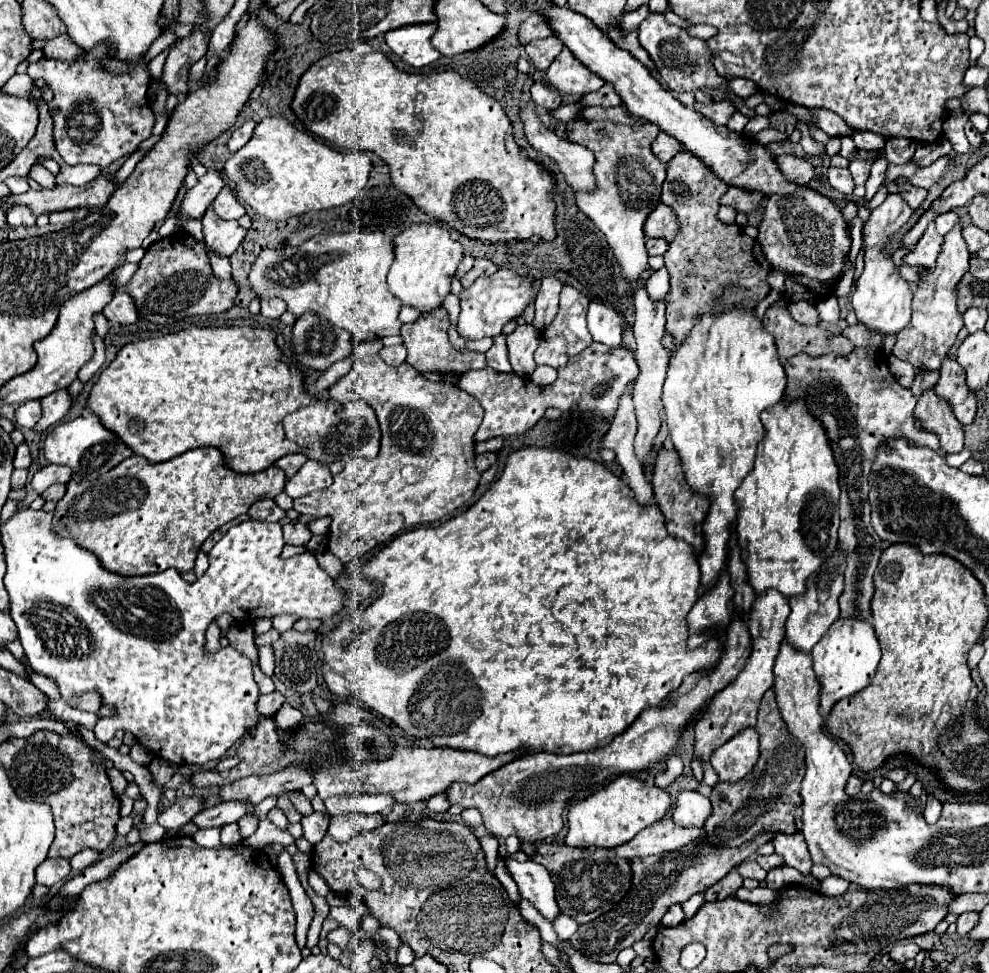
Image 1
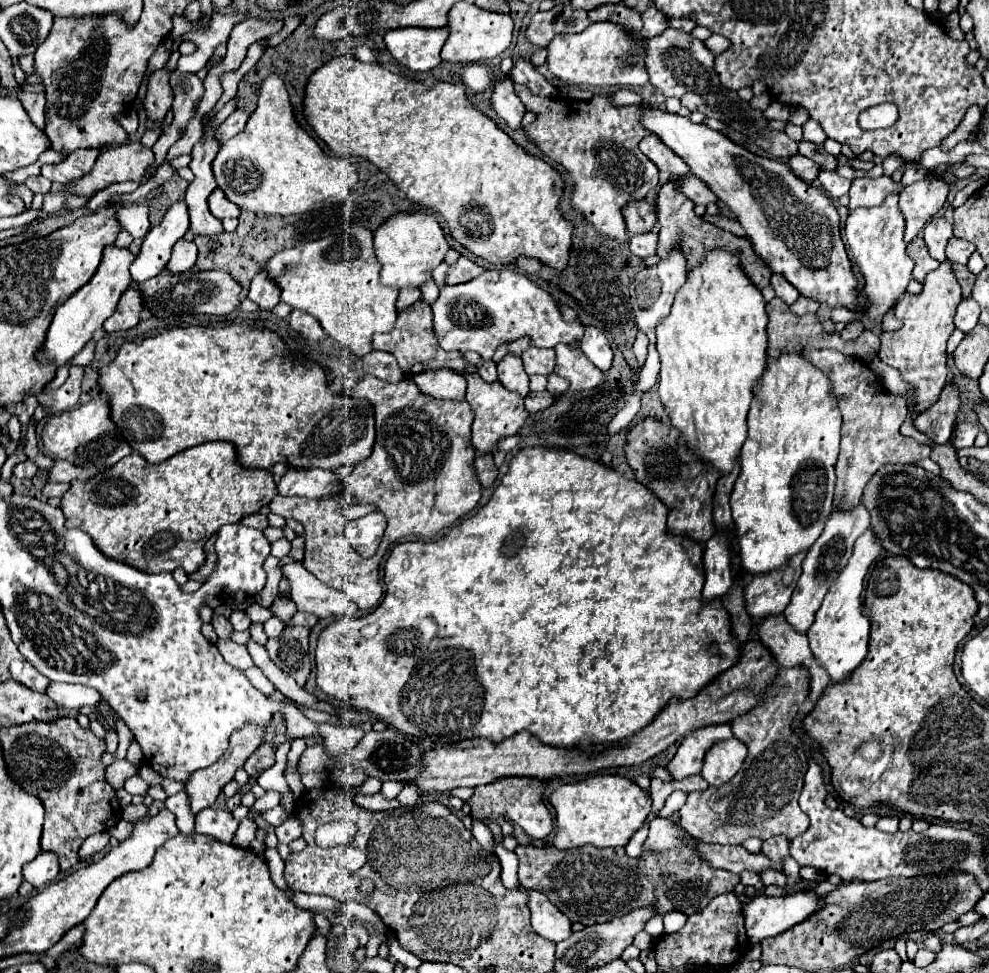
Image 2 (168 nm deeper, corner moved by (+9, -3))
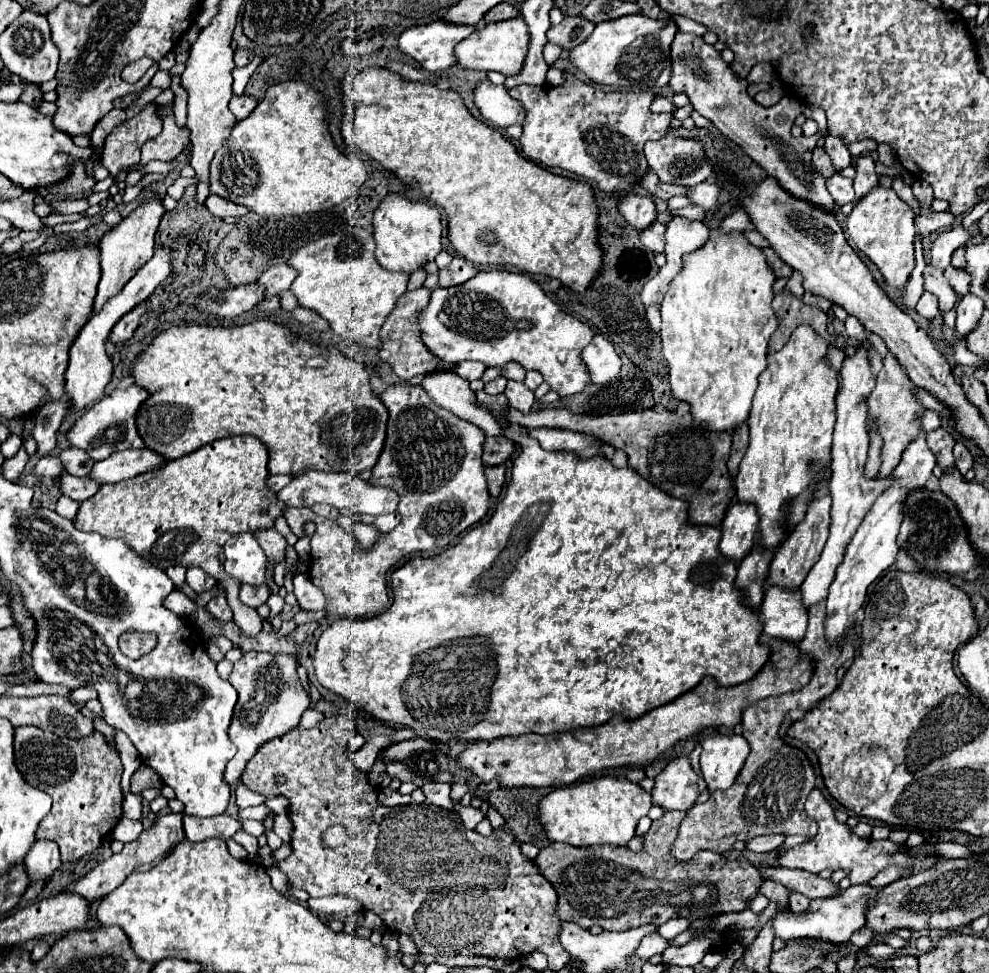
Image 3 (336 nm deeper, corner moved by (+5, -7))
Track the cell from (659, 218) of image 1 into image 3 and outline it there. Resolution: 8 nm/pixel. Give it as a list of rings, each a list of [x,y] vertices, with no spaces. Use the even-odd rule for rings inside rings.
[[[627,193],[623,199],[619,199],[617,209],[627,219],[627,223],[631,223],[631,227],[637,227],[639,231],[649,227],[657,217],[653,199],[635,193]]]

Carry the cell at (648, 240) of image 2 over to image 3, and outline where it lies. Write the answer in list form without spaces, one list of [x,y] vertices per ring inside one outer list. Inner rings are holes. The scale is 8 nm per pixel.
[[[653,221],[651,227],[641,231],[641,243],[651,249],[653,253],[661,253],[665,247],[665,225],[659,221]]]

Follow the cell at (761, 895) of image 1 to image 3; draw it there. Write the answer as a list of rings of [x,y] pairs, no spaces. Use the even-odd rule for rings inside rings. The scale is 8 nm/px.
[[[851,885],[847,891],[841,891],[837,899],[813,899],[809,911],[805,913],[793,913],[785,911],[785,915],[777,915],[773,919],[775,937],[783,941],[791,939],[821,939],[825,943],[847,943],[849,937],[865,925],[867,905],[869,901],[879,893],[877,887],[871,885]]]

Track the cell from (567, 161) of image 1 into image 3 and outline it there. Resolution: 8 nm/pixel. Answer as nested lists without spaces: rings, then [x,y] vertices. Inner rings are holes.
[[[483,79],[473,89],[475,105],[485,119],[499,127],[509,127],[513,123],[523,123],[523,107],[515,101],[503,85],[493,85],[489,79]]]

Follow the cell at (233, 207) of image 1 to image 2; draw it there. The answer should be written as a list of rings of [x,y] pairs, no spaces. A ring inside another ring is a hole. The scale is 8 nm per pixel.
[[[217,187],[211,195],[209,195],[209,209],[217,219],[227,219],[227,217],[239,217],[239,207],[235,203],[231,203],[225,193]]]

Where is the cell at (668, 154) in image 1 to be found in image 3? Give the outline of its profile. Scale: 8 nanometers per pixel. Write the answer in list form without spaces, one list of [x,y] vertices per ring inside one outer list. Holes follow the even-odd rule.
[[[665,135],[657,141],[649,141],[645,145],[645,157],[649,167],[657,173],[661,183],[673,183],[673,185],[683,185],[683,187],[695,187],[709,179],[713,175],[713,163],[705,155],[703,143],[697,139],[685,139],[685,137],[673,137]]]

